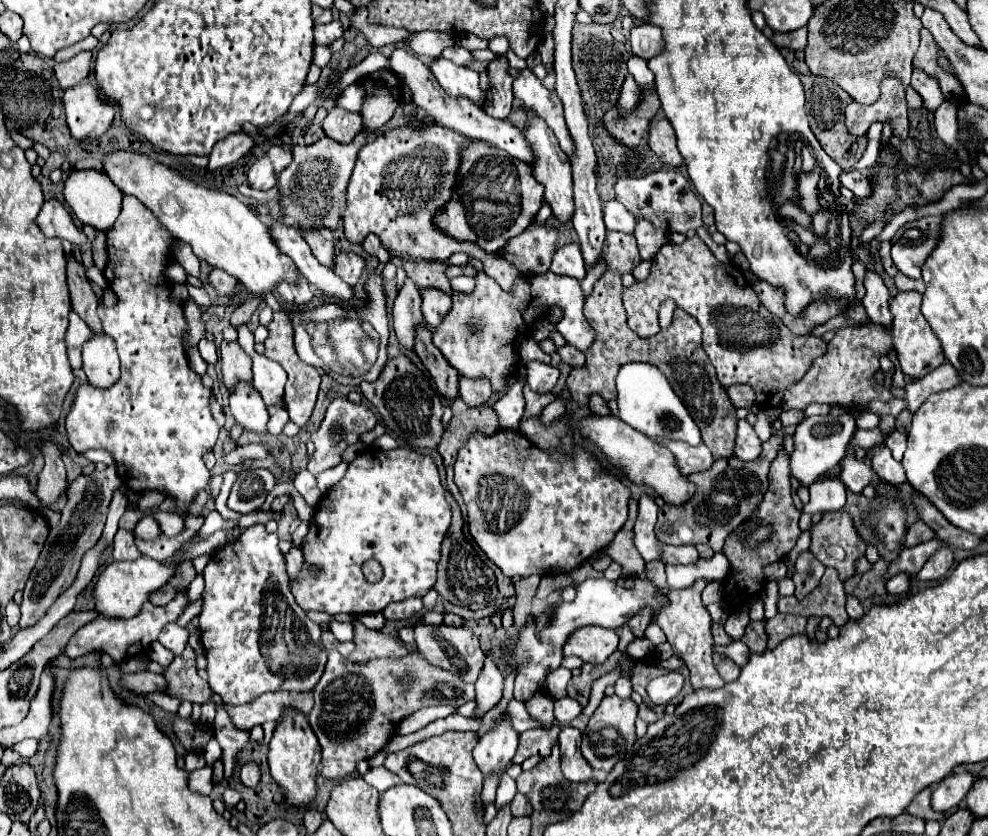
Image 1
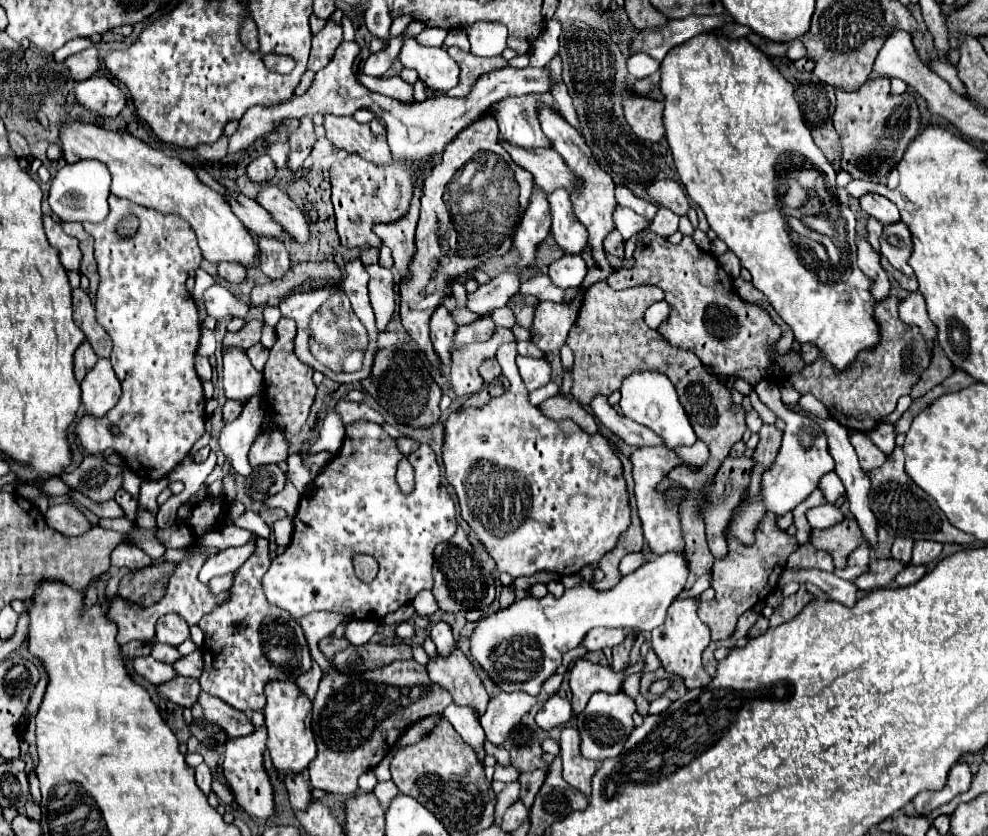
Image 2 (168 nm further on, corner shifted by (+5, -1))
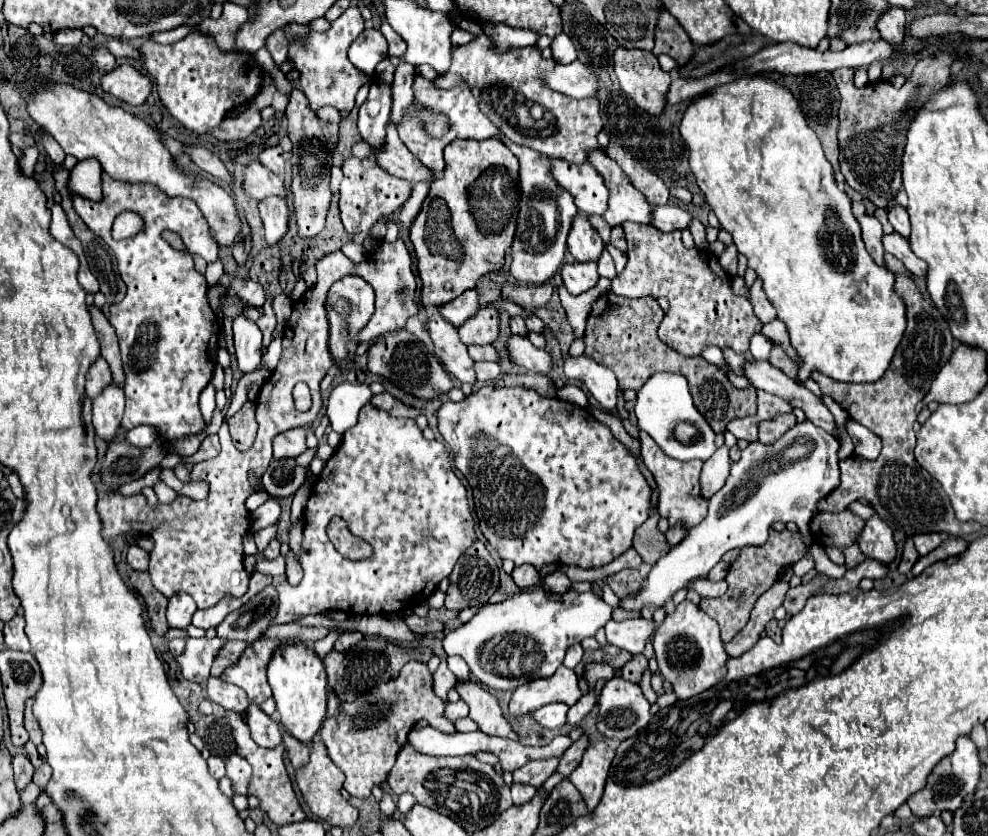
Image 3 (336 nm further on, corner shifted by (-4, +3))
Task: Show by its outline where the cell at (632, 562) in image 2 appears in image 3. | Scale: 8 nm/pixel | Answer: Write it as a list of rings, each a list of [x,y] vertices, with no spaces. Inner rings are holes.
[[[679,522],[679,524],[675,524],[675,526],[671,526],[669,530],[667,530],[667,542],[671,544],[671,546],[677,546],[683,538],[685,538],[685,528],[683,528],[683,522]]]

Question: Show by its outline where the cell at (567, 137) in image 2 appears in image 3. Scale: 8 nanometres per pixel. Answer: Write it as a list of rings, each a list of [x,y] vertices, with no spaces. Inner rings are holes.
[[[593,150],[589,162],[599,170],[605,178],[605,186],[609,188],[609,208],[603,214],[609,226],[619,226],[627,220],[639,224],[651,224],[651,204],[647,198],[631,184],[627,174],[619,168],[615,160],[611,160],[603,150]]]

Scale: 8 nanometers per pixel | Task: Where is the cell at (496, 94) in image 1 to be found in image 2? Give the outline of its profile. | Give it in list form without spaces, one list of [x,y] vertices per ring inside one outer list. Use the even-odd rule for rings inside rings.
[[[492,112],[482,114],[466,130],[462,130],[446,146],[446,150],[442,154],[442,162],[438,166],[434,166],[432,174],[426,178],[420,220],[418,220],[418,228],[416,228],[416,248],[418,250],[410,264],[412,276],[406,282],[402,282],[402,286],[400,286],[400,318],[402,318],[402,326],[406,328],[406,332],[424,350],[424,354],[432,366],[436,366],[436,368],[442,366],[438,362],[438,356],[434,354],[434,348],[432,348],[432,342],[428,336],[428,320],[436,306],[420,306],[420,302],[426,300],[428,296],[438,294],[438,292],[448,296],[450,294],[448,286],[454,278],[458,278],[458,274],[470,272],[472,268],[490,260],[492,256],[506,254],[512,248],[514,230],[518,228],[520,216],[526,212],[532,190],[534,190],[534,178],[530,178],[530,174],[526,170],[522,170],[518,164],[514,164],[512,158],[508,156],[508,152],[498,144],[498,124],[494,122]],[[468,160],[472,160],[476,164],[476,170],[470,176],[462,174],[464,170],[460,170],[460,168],[464,168],[464,164]]]

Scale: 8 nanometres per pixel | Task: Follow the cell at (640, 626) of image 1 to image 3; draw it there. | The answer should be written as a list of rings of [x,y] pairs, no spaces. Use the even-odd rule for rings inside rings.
[[[637,654],[637,656],[633,656],[633,658],[621,668],[621,676],[627,678],[629,682],[639,684],[645,668],[647,668],[647,658],[645,658],[643,654]]]

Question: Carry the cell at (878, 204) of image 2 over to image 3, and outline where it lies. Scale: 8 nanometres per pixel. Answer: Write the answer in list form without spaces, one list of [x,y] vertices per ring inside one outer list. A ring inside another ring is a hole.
[[[895,206],[889,210],[889,222],[893,224],[893,228],[897,230],[897,234],[901,234],[903,238],[909,238],[911,232],[911,224],[909,224],[909,214],[905,208]]]

